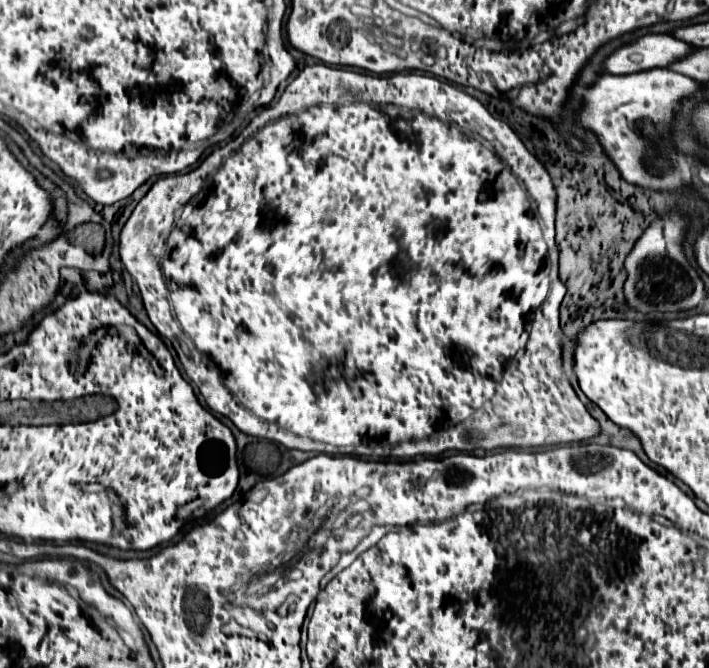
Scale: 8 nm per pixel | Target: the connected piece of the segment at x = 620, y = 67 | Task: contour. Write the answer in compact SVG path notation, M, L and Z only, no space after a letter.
M647 34L619 50L615 50L603 64L609 74L633 74L653 68L667 68L667 62L675 58L687 58L691 54L691 44L667 36L667 34Z

